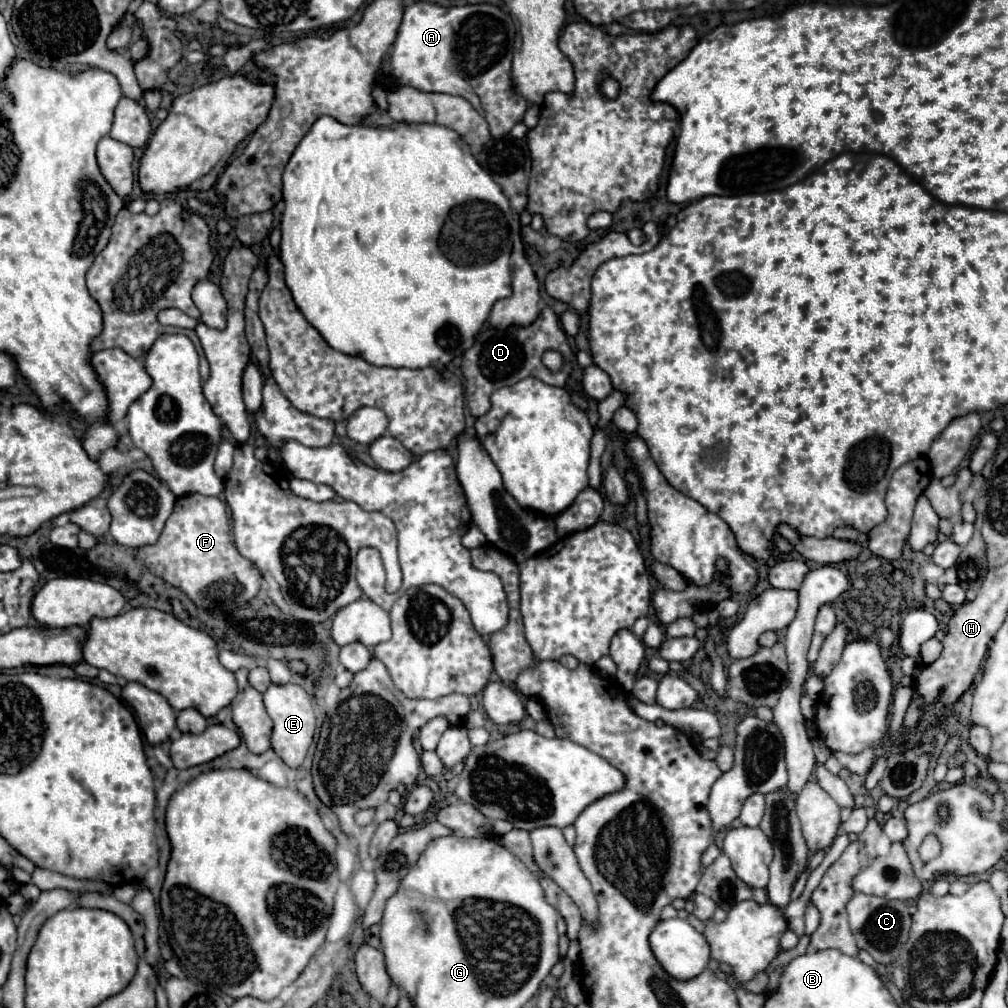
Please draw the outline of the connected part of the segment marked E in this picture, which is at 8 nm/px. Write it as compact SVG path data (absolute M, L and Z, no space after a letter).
M287 683L287 685L269 685L265 691L265 707L269 717L273 719L273 735L271 735L271 745L273 751L289 765L289 767L299 767L307 755L309 745L313 743L315 735L315 711L311 697L307 691L297 685L297 683Z

